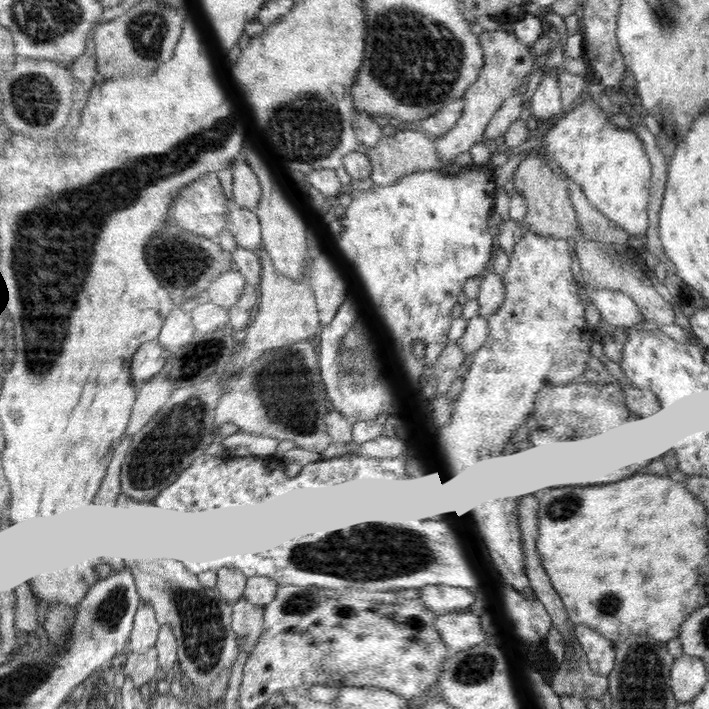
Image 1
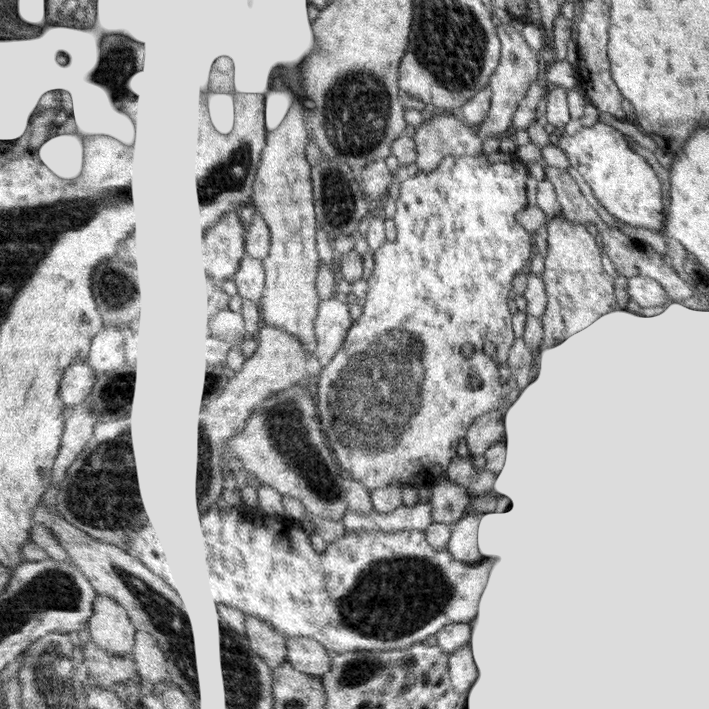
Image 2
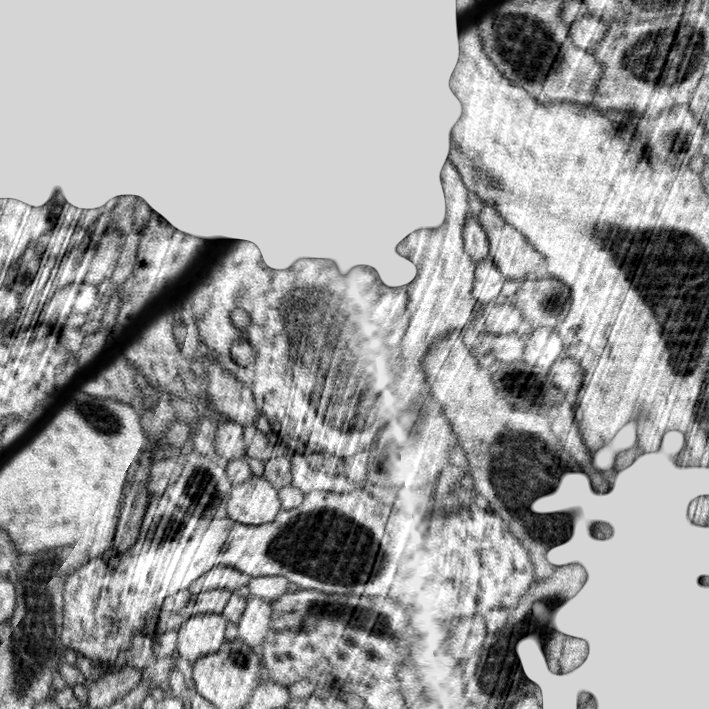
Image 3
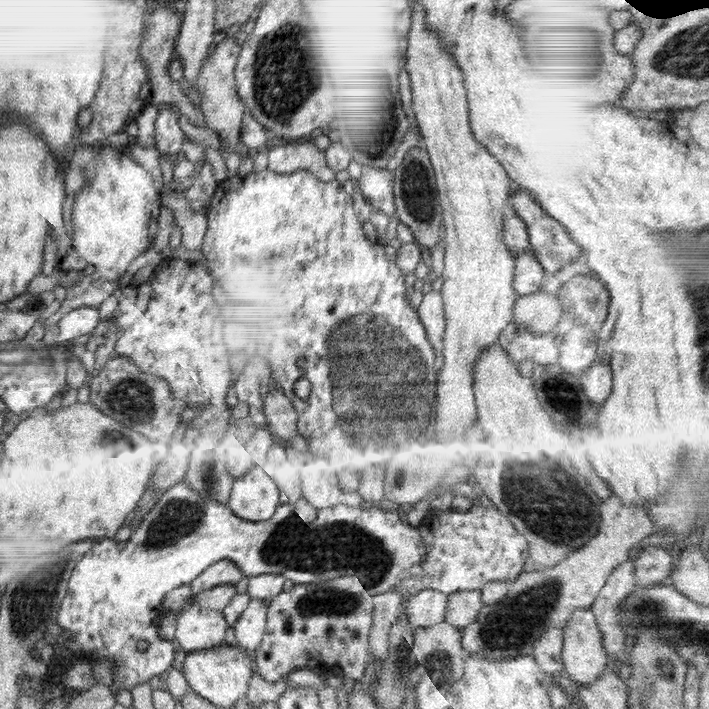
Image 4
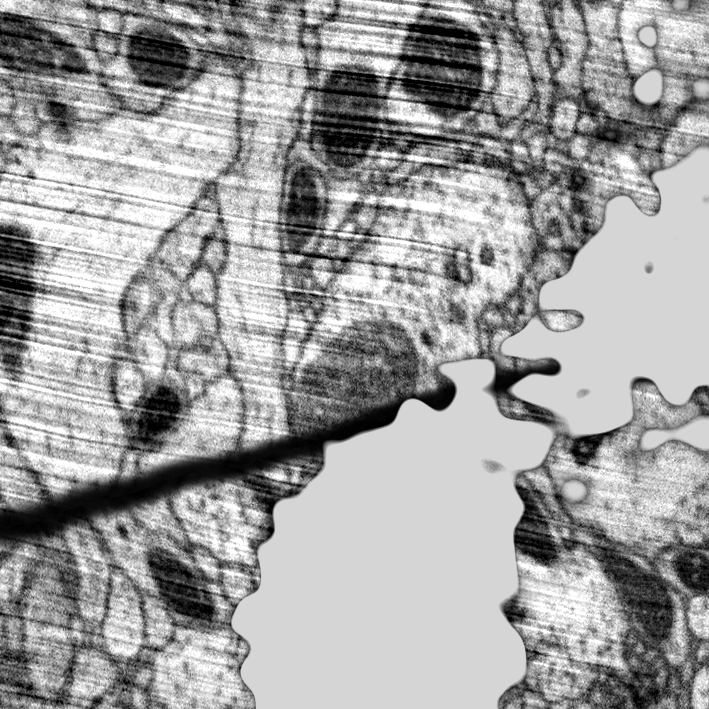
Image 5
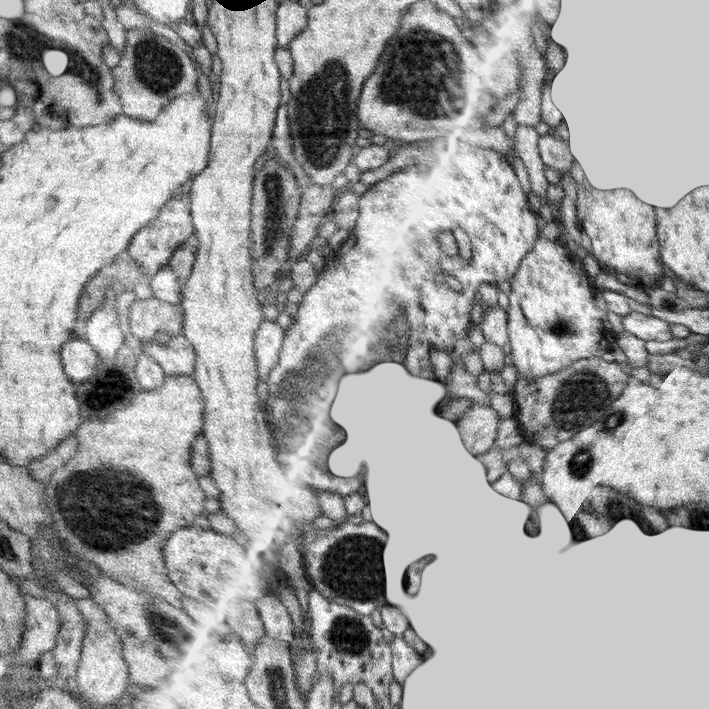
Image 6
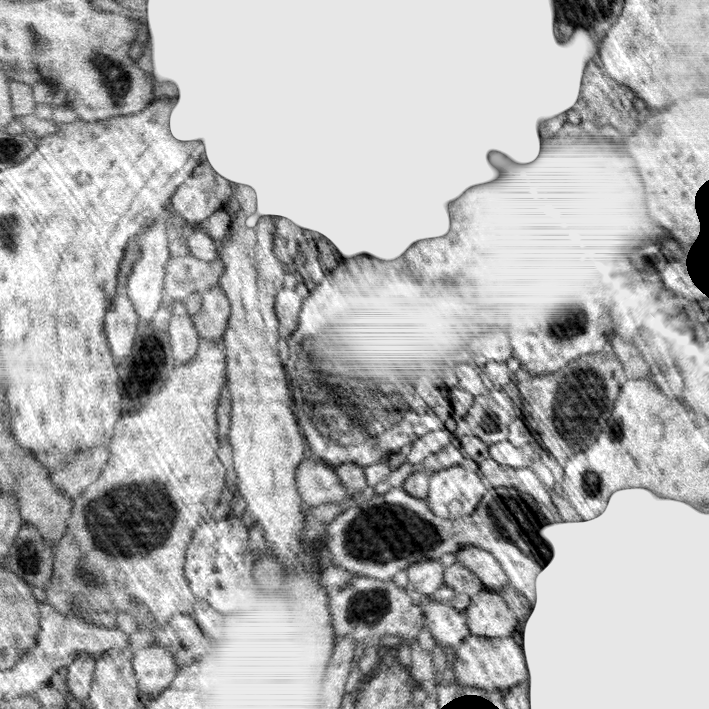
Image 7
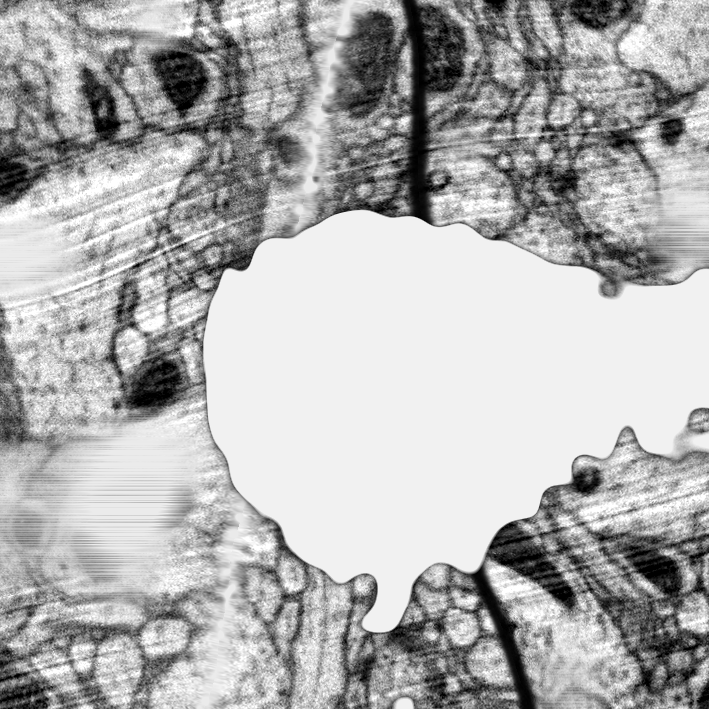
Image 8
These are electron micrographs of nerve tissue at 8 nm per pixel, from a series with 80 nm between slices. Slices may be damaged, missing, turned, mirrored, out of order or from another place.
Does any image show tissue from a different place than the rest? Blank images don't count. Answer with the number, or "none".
none

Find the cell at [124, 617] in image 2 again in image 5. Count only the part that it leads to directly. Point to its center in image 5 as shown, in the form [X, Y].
[125, 635]

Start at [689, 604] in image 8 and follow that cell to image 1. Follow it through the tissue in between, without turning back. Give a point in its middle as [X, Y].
[687, 678]

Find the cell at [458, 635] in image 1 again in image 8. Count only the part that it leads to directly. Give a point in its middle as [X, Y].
[462, 628]

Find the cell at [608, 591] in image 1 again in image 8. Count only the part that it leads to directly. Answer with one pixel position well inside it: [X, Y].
[672, 467]

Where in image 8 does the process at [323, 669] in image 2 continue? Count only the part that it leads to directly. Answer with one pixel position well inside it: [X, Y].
[292, 573]

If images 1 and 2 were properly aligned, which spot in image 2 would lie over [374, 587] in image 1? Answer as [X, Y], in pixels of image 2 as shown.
[409, 643]

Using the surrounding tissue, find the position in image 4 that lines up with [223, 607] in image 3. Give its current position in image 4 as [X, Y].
[223, 608]

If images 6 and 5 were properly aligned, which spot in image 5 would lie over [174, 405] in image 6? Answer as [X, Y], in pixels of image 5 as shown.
[212, 416]

